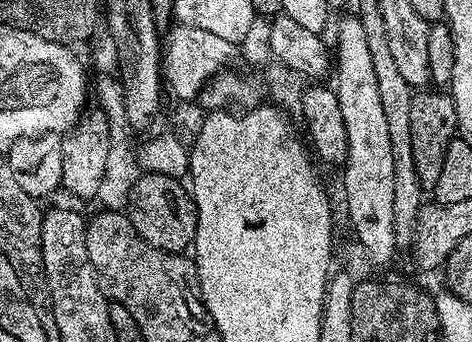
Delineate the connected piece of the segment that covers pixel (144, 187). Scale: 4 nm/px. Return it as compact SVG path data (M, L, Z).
M151 173L139 174L132 185L124 214L130 218L136 233L161 251L182 253L191 246L194 230L198 224L198 210L194 196L189 190L181 187L182 183L172 176Z

